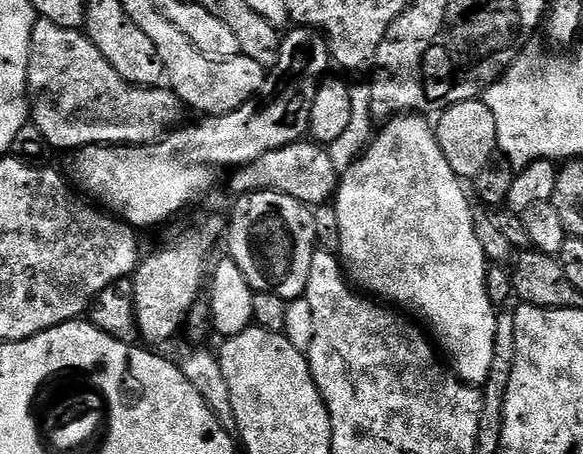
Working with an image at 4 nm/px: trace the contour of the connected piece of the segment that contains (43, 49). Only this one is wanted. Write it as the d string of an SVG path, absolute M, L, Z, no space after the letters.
M39 18L33 28L33 40L29 48L29 76L27 77L27 97L29 99L29 118L37 128L41 128L41 132L45 135L45 140L49 140L49 144L56 152L74 152L84 146L145 146L152 142L158 142L172 128L180 125L179 117L185 114L185 107L180 102L178 96L169 88L156 88L154 86L134 86L129 84L121 76L117 76L117 68L113 68L113 64L109 64L109 60L105 60L105 56L101 56L101 52L97 52L97 44L93 44L87 39L83 30L70 30L69 28L61 28L61 24L53 24L53 20L45 20Z

